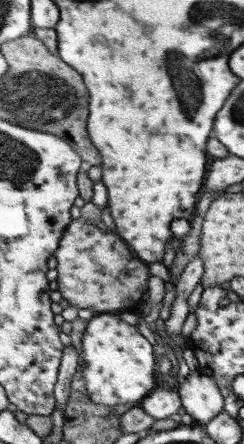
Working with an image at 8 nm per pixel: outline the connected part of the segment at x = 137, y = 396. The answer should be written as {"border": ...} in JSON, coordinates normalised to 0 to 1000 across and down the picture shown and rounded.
{"border":[[[393,705],[357,725],[336,755],[332,833],[357,894],[393,912],[570,910],[639,869],[635,793],[561,734],[508,725],[488,712]]]}

